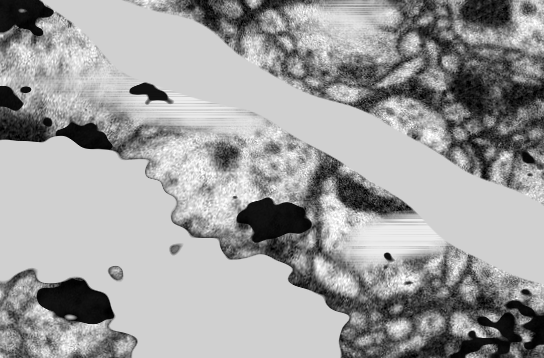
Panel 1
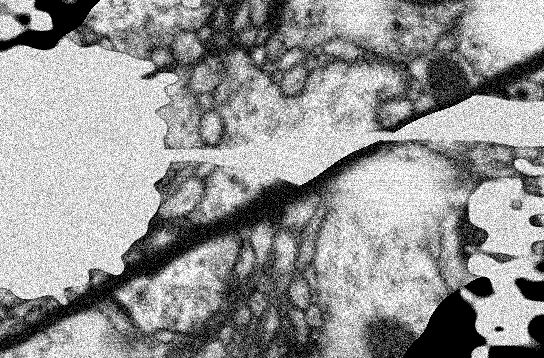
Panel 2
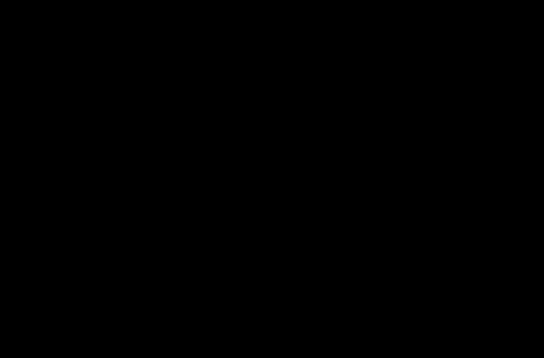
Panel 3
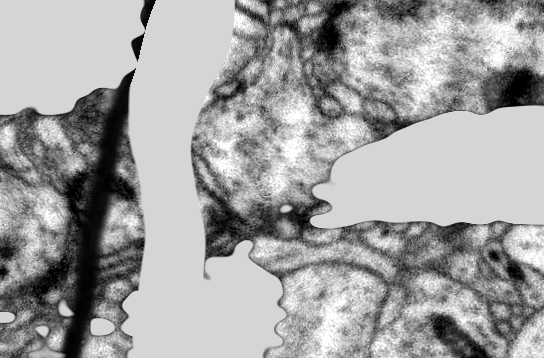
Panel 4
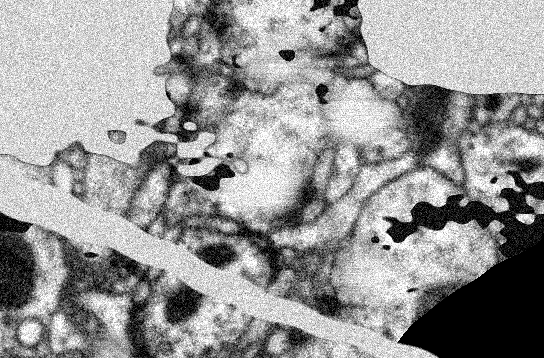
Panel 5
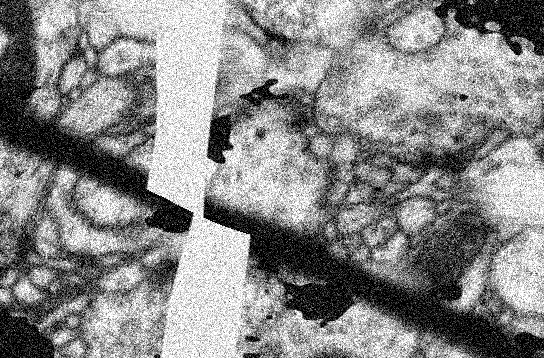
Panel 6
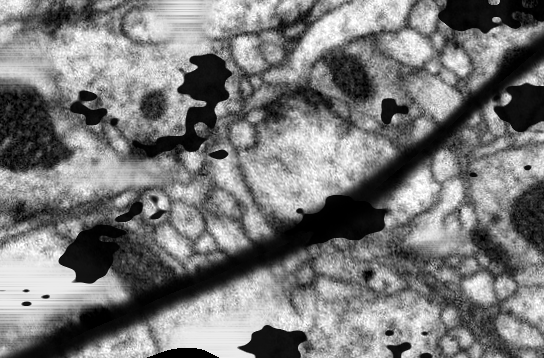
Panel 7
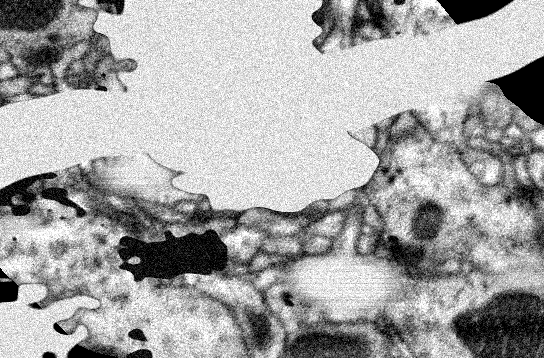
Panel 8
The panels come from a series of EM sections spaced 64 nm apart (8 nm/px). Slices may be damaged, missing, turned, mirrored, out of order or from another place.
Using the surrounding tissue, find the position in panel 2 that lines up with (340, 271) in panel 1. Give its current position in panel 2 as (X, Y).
(235, 272)

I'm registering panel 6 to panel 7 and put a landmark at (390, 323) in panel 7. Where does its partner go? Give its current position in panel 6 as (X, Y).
(124, 322)

